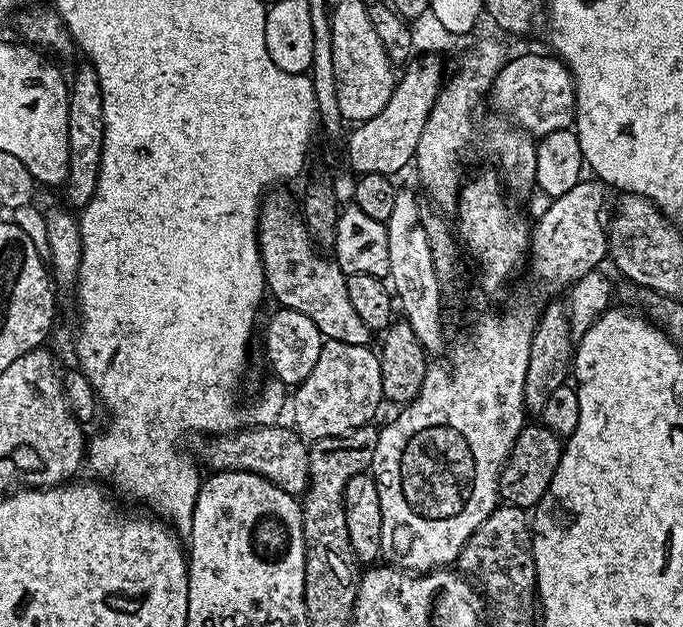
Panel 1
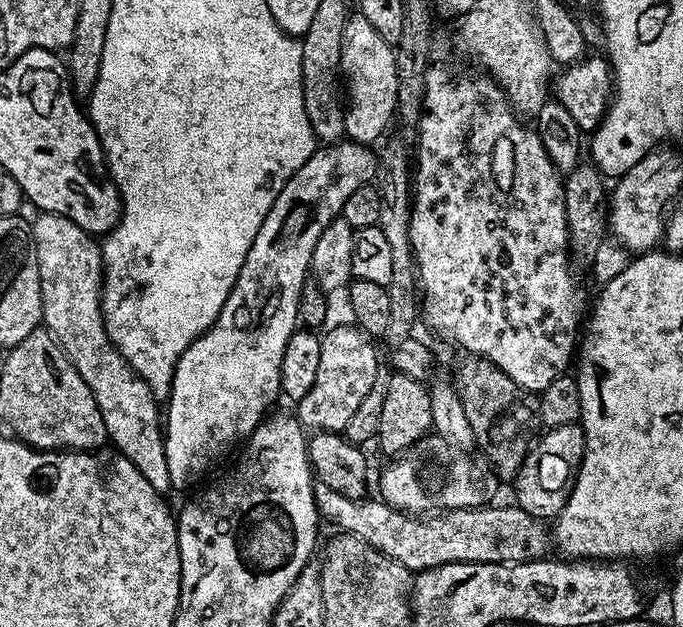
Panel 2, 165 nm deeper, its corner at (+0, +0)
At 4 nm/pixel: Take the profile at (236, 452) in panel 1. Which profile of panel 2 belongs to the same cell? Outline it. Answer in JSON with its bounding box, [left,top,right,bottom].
[312,482,550,572]

